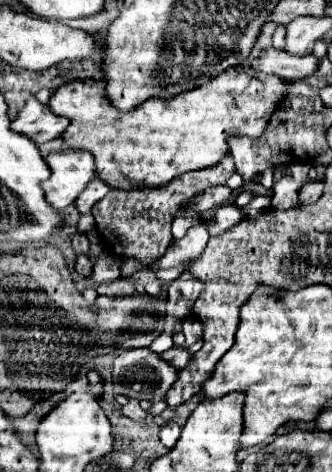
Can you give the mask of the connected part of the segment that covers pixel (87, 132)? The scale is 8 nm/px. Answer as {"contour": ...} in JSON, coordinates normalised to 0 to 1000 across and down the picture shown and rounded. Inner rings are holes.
{"contour":[[[702,140],[587,191],[533,199],[527,208],[509,212],[455,208],[395,237],[364,237],[328,225],[328,212],[316,208],[316,182],[304,178],[304,169],[220,169],[178,182],[148,208],[148,229],[160,233],[160,242],[208,250],[208,275],[196,275],[184,292],[202,301],[208,314],[268,318],[280,326],[292,373],[316,390],[364,403],[407,403],[437,394],[473,398],[557,364],[605,360],[617,352],[654,347],[690,322],[684,309],[690,288],[780,292],[804,271],[804,258],[822,233],[834,229],[840,212],[852,208],[858,191],[864,191],[864,174],[846,169],[840,161],[792,165],[774,161],[756,144]]]}

